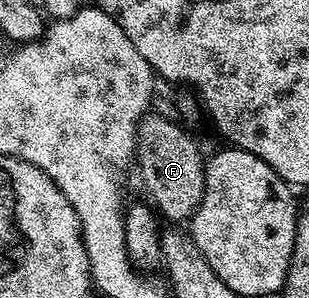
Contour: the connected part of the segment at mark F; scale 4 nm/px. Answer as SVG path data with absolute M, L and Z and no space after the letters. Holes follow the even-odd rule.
M149 113L137 124L135 163L141 166L141 179L149 190L152 206L166 220L192 220L205 192L205 164L197 143L169 119ZM153 198L153 199L152 199ZM165 215L166 216L165 216Z

